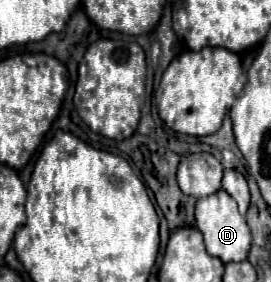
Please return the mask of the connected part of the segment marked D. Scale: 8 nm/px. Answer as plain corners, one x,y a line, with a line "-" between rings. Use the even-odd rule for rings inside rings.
218,190
214,196
200,198
196,202
196,228
204,236
206,250
210,256
220,258
224,264
228,262
242,262
248,258
250,246
252,246
252,234
246,224
246,218
238,212
232,196
224,190

